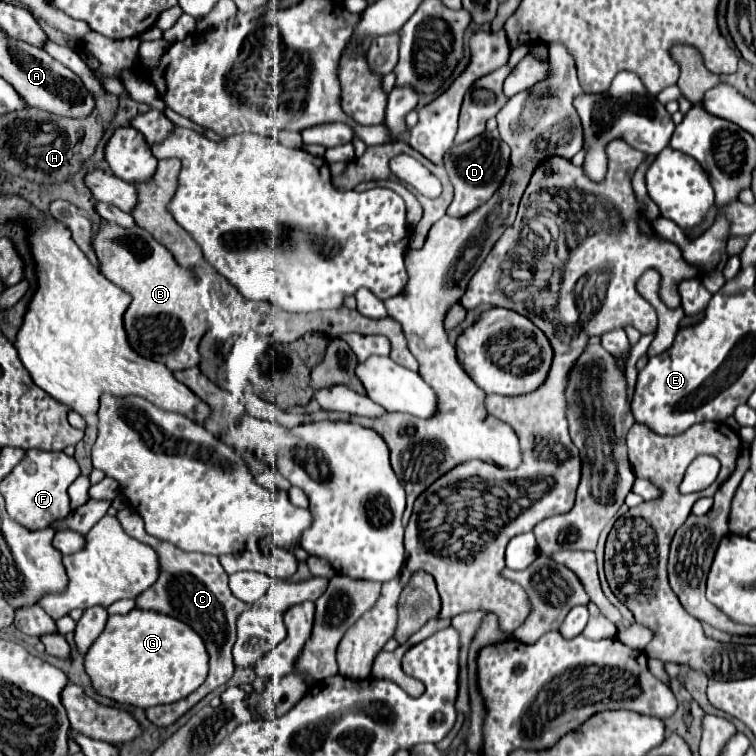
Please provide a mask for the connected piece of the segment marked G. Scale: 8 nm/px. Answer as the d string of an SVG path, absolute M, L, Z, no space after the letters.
M131 609L125 615L111 615L107 621L107 627L97 637L97 641L89 647L85 655L85 669L93 681L93 687L119 703L135 705L135 707L151 707L151 705L163 705L163 703L175 703L189 693L193 693L207 677L207 651L203 645L203 639L185 623L179 619L173 619L163 613L155 611L141 611Z

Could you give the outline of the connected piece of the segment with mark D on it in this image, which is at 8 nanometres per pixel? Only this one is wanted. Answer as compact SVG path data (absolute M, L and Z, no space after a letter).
M497 129L485 131L483 135L477 135L459 147L453 147L445 155L445 169L455 187L455 203L449 205L447 215L465 217L465 215L473 213L477 207L481 207L481 203L489 201L489 197L493 197L497 187L501 187L501 183L509 171L509 163L511 163L511 149L501 139Z

